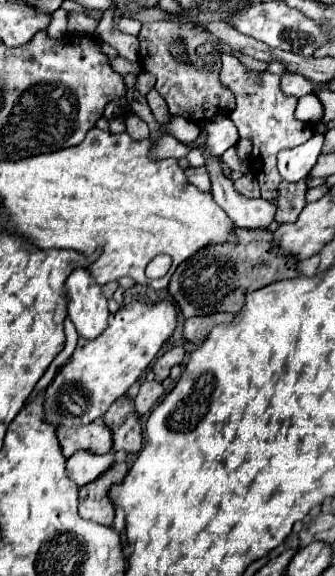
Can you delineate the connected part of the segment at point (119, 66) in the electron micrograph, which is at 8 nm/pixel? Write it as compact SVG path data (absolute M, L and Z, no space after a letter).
M108 57L110 59L110 65L117 73L121 75L126 75L128 73L139 74L141 72L140 64L130 63L122 57Z

